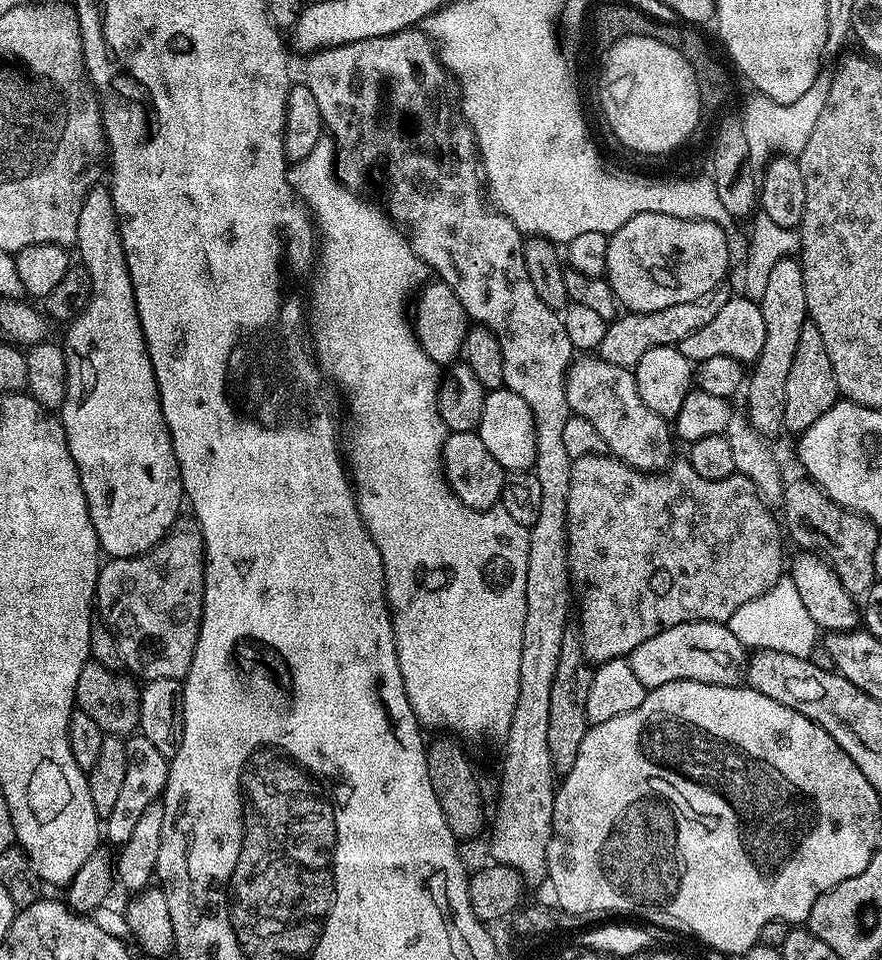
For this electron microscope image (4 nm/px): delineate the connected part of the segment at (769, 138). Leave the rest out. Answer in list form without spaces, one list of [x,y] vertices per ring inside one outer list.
[[[817,77],[814,86],[810,86],[795,102],[776,103],[768,96],[753,95],[742,115],[742,123],[747,134],[748,160],[751,165],[762,166],[773,155],[798,156],[810,140],[818,117],[825,106],[826,94],[829,92],[830,78]]]

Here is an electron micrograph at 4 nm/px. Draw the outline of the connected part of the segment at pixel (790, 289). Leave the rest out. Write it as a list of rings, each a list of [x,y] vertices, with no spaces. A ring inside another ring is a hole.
[[[791,255],[776,262],[770,269],[769,277],[766,281],[766,288],[758,301],[762,310],[762,322],[766,328],[766,342],[762,342],[762,354],[751,365],[750,375],[746,380],[746,392],[748,388],[748,409],[746,415],[752,423],[752,429],[758,435],[765,438],[781,435],[784,426],[784,401],[782,398],[786,394],[786,374],[790,374],[790,362],[794,362],[794,349],[798,347],[798,334],[802,334],[802,326],[809,323],[808,307],[806,306],[806,286],[802,282],[802,266],[799,259]],[[764,396],[776,396],[776,401],[772,404],[772,412],[767,412],[760,403]]]

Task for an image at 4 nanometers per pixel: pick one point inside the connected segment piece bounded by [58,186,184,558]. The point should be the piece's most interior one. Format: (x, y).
(112, 417)

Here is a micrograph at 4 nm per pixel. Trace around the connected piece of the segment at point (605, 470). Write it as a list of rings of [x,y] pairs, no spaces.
[[[601,454],[599,456],[577,456],[573,459],[572,469],[570,470],[570,498],[566,502],[566,518],[568,519],[568,578],[571,587],[574,589],[574,596],[580,599],[580,629],[578,635],[580,637],[580,647],[584,649],[584,659],[593,665],[599,666],[605,664],[608,660],[618,660],[629,656],[635,648],[642,646],[642,642],[646,642],[646,638],[654,638],[654,634],[658,634],[662,630],[666,630],[670,626],[678,626],[679,624],[688,624],[692,620],[715,620],[717,622],[726,622],[734,614],[734,610],[738,610],[738,606],[742,606],[745,602],[750,602],[750,598],[758,598],[758,594],[766,594],[766,590],[770,590],[770,586],[774,586],[774,582],[778,582],[781,576],[786,572],[786,560],[784,564],[784,544],[782,539],[782,524],[779,519],[772,517],[773,509],[760,499],[760,495],[756,492],[756,487],[745,476],[734,474],[730,478],[722,478],[721,480],[711,480],[710,478],[701,478],[694,471],[694,466],[690,466],[687,459],[676,458],[667,468],[659,472],[639,472],[636,468],[631,468],[628,464],[622,463],[611,454]]]

